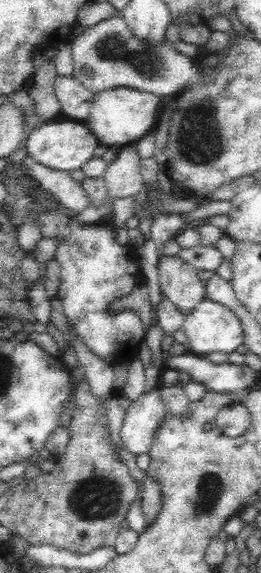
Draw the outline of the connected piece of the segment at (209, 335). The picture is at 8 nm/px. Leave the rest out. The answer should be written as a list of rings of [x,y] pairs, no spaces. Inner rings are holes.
[[[206,297],[201,303],[196,305],[192,313],[185,317],[182,330],[188,338],[191,347],[190,351],[195,354],[206,355],[214,351],[229,354],[232,351],[236,351],[243,344],[242,341],[244,341],[241,319],[228,307],[211,301],[211,299]]]

